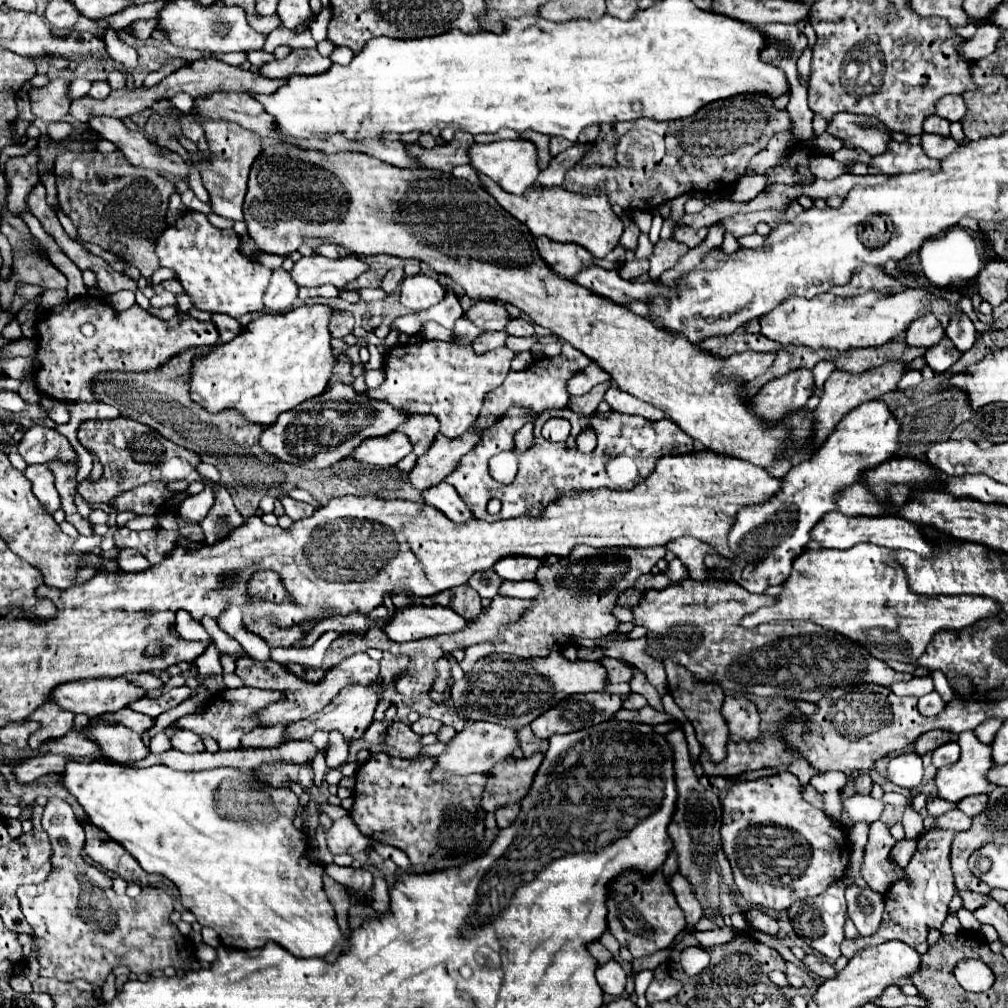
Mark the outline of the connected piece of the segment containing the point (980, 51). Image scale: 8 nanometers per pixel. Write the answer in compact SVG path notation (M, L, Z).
M984 24L976 30L976 34L964 44L958 44L958 54L964 56L964 60L978 60L984 56L990 56L996 50L996 42L1000 38L1002 30L994 24Z

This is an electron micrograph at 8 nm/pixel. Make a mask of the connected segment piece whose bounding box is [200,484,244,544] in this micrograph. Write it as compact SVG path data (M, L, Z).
M214 484L214 490L216 490L216 502L210 508L208 516L200 522L204 536L206 536L204 542L208 542L208 544L214 544L216 540L228 536L228 532L232 528L238 528L244 524L244 518L232 504L232 498L226 492L226 488L222 488L220 484Z

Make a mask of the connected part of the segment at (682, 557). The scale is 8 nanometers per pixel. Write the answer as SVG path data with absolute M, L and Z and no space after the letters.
M682 536L666 544L666 550L672 552L687 567L690 578L699 582L706 582L710 578L704 564L704 554L716 552L714 548L702 544L700 540L694 540L692 536Z

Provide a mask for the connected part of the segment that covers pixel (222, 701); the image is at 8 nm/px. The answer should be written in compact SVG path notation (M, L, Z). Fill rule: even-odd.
M246 686L234 688L234 690L226 688L226 690L210 696L210 702L206 704L204 714L182 716L176 724L178 724L178 728L192 730L196 734L210 734L220 744L220 750L236 750L240 736L258 728L258 720L254 716L256 710L262 710L262 708L274 704L280 696L282 696L280 692L266 692L266 690L258 690L258 688L246 688Z

